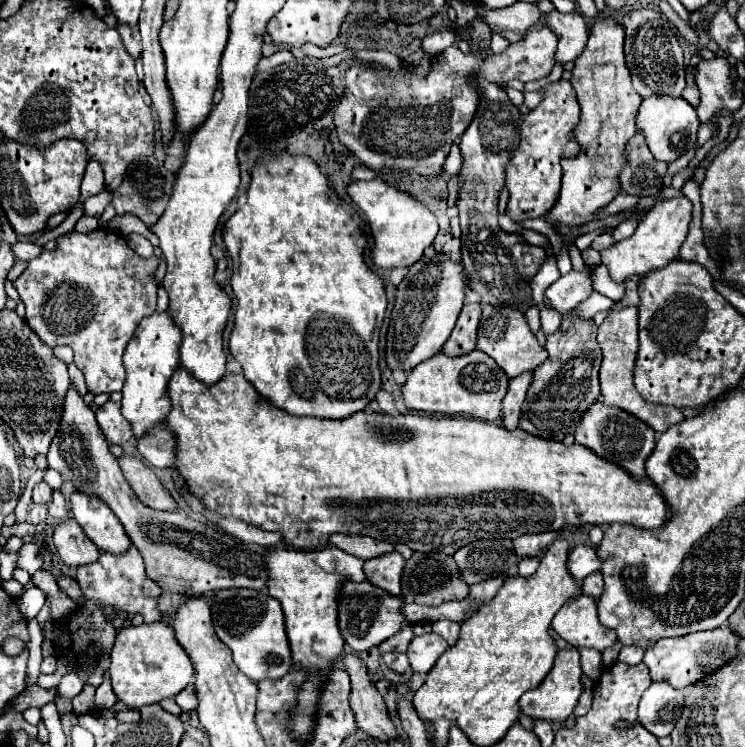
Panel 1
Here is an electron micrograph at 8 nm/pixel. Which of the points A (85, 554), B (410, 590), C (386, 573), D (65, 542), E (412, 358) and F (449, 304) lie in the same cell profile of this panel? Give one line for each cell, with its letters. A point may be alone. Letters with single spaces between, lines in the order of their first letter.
A D
B
C
E F

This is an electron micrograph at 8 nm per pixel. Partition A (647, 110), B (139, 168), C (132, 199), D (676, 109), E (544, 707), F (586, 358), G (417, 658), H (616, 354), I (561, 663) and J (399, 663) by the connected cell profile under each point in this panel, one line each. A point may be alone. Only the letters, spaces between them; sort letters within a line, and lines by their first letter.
A D
B C
E I
F
G
H
J

